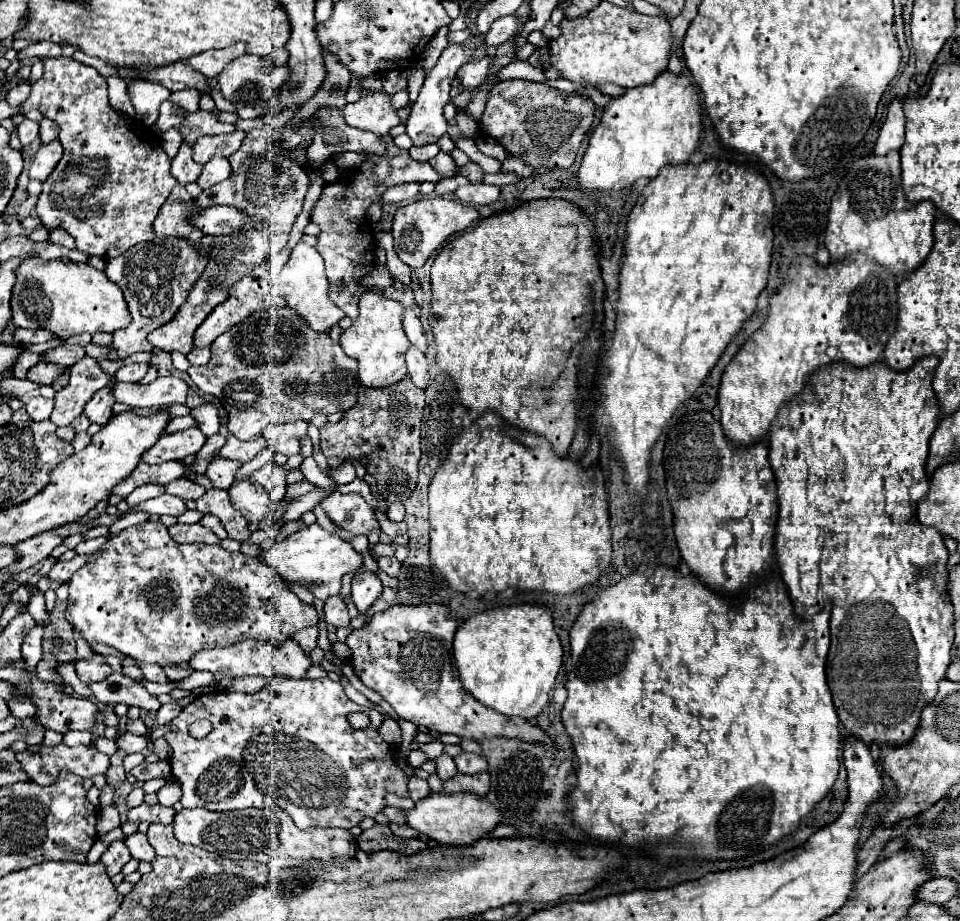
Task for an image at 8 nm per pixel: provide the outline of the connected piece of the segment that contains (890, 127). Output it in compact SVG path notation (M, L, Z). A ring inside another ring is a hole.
M903 96L893 98L893 102L889 104L889 112L887 118L879 130L877 136L877 144L875 144L875 154L887 154L889 150L899 150L905 142L903 138L903 128L905 128L905 114L901 108Z

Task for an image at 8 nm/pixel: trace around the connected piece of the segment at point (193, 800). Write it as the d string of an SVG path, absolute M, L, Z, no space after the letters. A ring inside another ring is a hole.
M273 678L259 692L209 692L195 698L181 714L173 720L175 730L165 734L173 754L171 768L179 782L183 796L183 808L205 808L213 812L239 810L239 808L283 808L289 812L299 828L343 828L351 830L363 818L373 818L383 812L387 802L385 794L393 792L397 796L409 796L409 778L397 766L391 746L379 736L379 728L385 716L379 710L359 706L351 702L343 686L331 678L319 680L289 680ZM363 712L369 716L371 724L363 730L351 728L347 714ZM195 720L209 720L213 732L203 740L189 736L189 724Z

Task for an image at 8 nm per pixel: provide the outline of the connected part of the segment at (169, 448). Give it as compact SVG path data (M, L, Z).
M187 428L175 434L161 434L157 444L143 454L143 462L161 464L167 460L183 460L191 454L197 454L205 444L205 436L199 428Z

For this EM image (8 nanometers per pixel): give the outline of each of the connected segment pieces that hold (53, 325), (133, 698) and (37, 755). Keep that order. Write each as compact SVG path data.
M27 260L27 274L19 274L11 296L13 322L19 328L53 330L61 340L83 332L115 332L131 322L127 302L117 284L89 264L69 260Z
M113 672L111 676L107 676L101 682L95 682L91 686L95 698L101 704L127 704L127 706L137 706L149 712L157 712L161 708L161 702L157 700L157 696L151 696L141 684L133 682L131 678Z
M59 744L59 746L29 746L27 750L19 752L17 754L17 762L21 764L21 770L29 776L31 782L39 784L39 786L49 786L57 780L59 772L63 768L71 770L73 774L81 776L81 778L91 778L93 774L105 774L109 770L109 758L105 754L101 754L99 750L91 748L91 746L75 746L75 748L69 748L65 744Z

